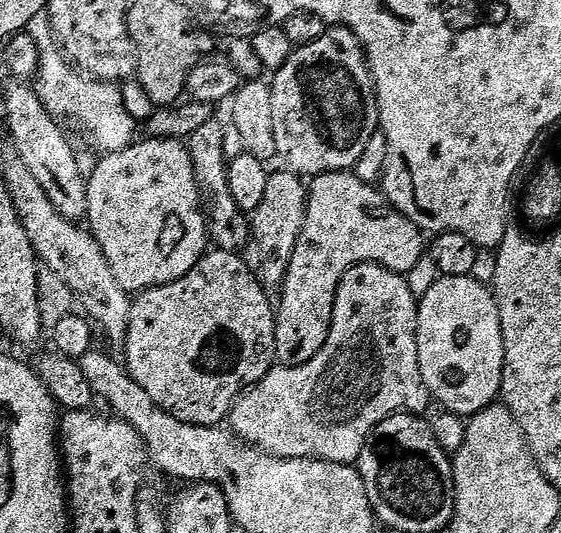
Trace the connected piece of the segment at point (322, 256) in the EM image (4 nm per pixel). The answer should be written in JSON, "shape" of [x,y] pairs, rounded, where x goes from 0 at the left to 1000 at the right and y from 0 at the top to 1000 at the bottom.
{"shape":[[[624,319],[608,323],[583,323],[560,330],[553,338],[547,362],[547,403],[542,407],[542,426],[535,433],[526,465],[515,477],[519,495],[512,501],[512,518],[504,523],[504,555],[494,561],[494,597],[490,602],[490,629],[504,636],[519,636],[519,621],[529,617],[529,591],[537,587],[529,572],[572,576],[583,572],[586,557],[597,557],[604,531],[622,505],[645,493],[674,493],[692,508],[713,512],[736,510],[749,499],[758,478],[758,456],[733,456],[733,426],[724,418],[704,418],[704,426],[690,426],[690,407],[672,407],[665,413],[654,398],[656,345],[638,334]]]}

